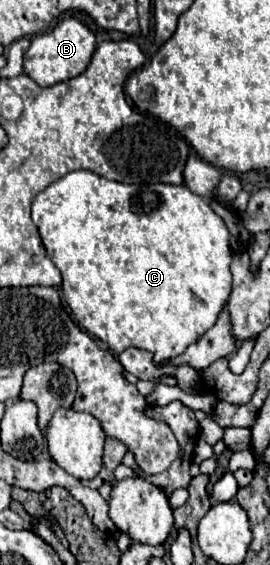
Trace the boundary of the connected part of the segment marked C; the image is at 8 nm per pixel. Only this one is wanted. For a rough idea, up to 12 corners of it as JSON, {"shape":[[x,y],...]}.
{"shape":[[69,172],[31,206],[79,326],[165,362],[231,294],[187,186]]}

